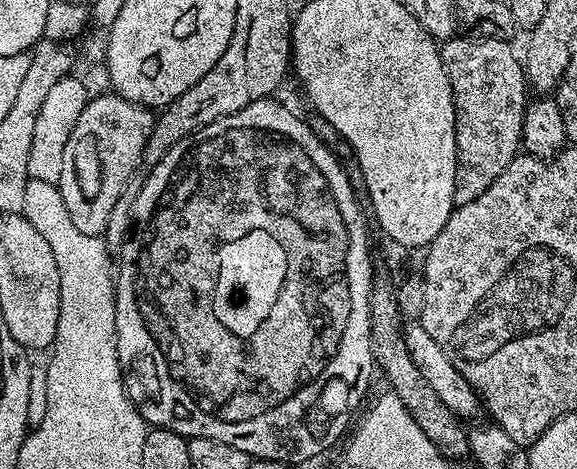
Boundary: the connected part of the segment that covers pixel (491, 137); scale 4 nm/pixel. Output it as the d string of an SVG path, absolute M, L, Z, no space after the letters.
M455 34L449 40L441 41L440 51L442 53L442 65L448 74L448 82L452 86L452 98L454 99L454 117L456 118L456 186L454 187L455 205L467 204L472 202L472 198L480 198L480 194L484 194L484 190L488 190L488 186L492 186L492 182L496 182L496 178L500 178L500 174L504 174L504 170L508 166L508 162L512 162L515 156L519 155L520 145L522 143L522 123L524 122L524 114L528 103L528 81L524 71L523 61L514 53L514 48L510 45L511 41L506 38L496 36L471 36L469 34Z

